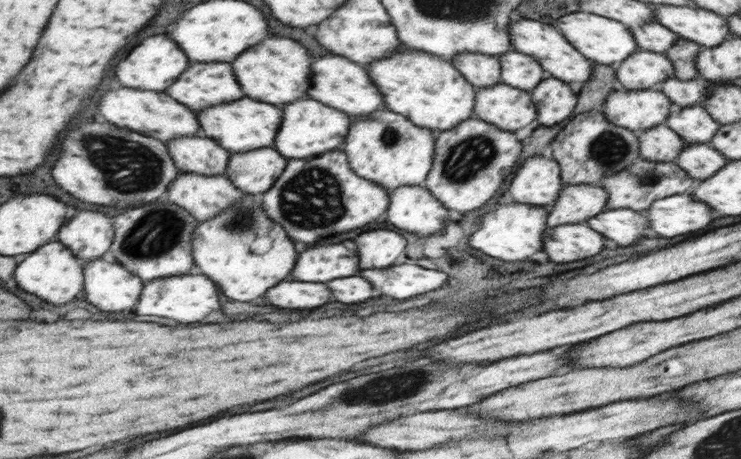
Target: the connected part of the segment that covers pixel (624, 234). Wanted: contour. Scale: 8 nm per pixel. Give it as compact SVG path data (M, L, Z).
M628 208L602 211L600 215L587 220L586 224L604 236L614 246L630 246L644 236L644 230L650 226L648 218L642 212Z

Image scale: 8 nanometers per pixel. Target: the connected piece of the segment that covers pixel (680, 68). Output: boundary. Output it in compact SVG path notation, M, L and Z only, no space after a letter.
M679 39L664 53L673 63L676 69L675 78L678 80L692 80L698 76L695 65L697 54L701 51L702 46L692 40Z

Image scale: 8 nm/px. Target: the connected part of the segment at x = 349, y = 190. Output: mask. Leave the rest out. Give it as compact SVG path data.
M340 150L310 160L290 160L286 176L262 196L266 208L270 208L270 216L274 216L278 224L286 224L286 232L294 236L294 242L314 244L318 238L358 230L376 222L386 212L388 202L391 202L391 197L386 194L388 191L358 176L346 153Z

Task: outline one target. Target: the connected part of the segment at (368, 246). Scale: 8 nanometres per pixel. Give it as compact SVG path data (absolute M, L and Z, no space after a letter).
M370 230L356 238L362 268L388 268L406 246L404 236L394 230Z

